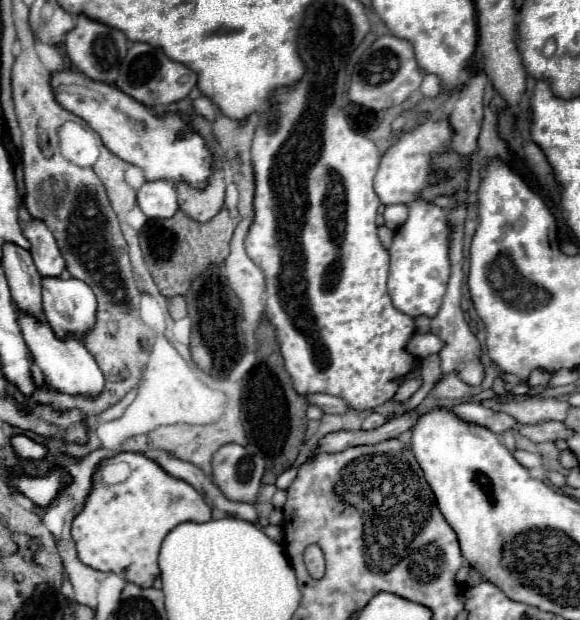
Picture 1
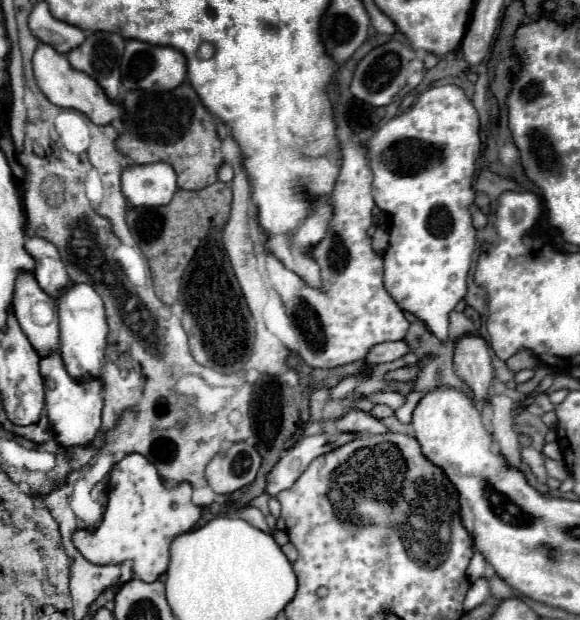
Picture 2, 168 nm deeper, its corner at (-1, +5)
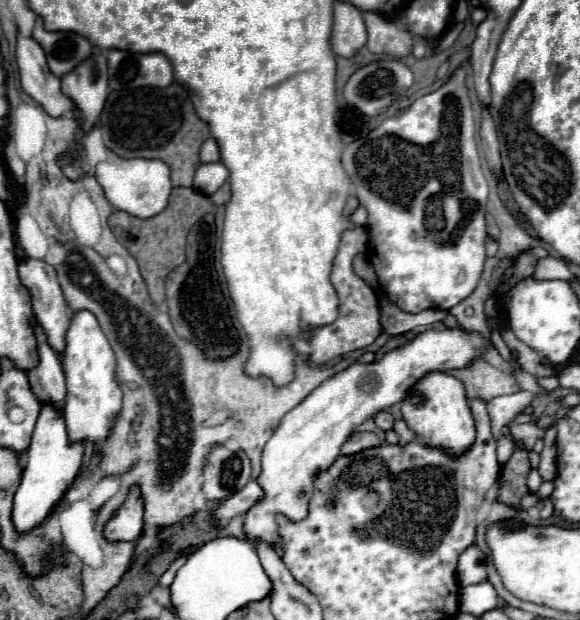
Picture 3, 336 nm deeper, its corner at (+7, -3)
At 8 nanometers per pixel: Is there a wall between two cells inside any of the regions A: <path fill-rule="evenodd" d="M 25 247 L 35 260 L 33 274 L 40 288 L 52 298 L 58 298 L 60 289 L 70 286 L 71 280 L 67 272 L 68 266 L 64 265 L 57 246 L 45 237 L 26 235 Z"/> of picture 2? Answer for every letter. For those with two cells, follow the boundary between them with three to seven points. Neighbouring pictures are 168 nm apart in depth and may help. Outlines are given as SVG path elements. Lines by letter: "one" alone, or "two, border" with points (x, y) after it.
A: one

